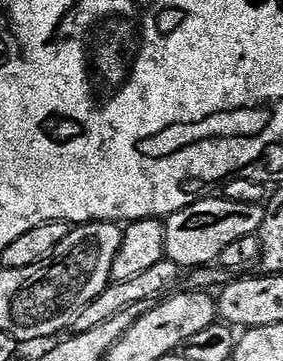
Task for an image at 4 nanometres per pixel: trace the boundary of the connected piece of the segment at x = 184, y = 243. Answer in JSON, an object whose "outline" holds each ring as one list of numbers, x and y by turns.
{"outline":[[205,197,191,203,186,209,167,216,166,229,167,258,173,259,181,269,199,269,219,260,228,245,259,232,264,220,264,207,259,203,230,201,223,197]]}

